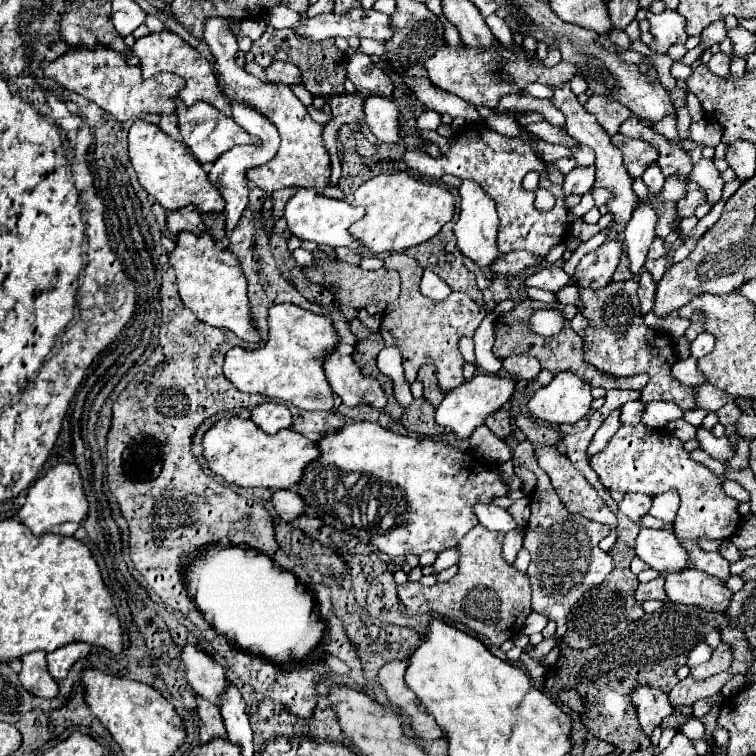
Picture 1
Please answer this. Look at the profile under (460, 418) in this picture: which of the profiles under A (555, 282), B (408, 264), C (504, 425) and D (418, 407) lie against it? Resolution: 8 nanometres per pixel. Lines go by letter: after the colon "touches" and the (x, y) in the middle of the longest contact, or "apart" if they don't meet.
A: apart
B: touches (455, 386)
C: touches (495, 411)
D: touches (436, 422)

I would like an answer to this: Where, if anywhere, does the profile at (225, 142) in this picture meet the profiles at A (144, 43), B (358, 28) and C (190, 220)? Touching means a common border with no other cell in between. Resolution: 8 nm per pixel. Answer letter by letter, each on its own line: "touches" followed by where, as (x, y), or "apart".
A: touches (205, 102)
B: apart
C: touches (190, 151)

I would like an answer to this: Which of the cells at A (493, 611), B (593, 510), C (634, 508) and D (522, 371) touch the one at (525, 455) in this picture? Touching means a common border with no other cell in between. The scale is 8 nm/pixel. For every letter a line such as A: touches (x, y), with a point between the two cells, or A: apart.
A: touches (530, 592)
B: touches (559, 495)
C: apart
D: apart

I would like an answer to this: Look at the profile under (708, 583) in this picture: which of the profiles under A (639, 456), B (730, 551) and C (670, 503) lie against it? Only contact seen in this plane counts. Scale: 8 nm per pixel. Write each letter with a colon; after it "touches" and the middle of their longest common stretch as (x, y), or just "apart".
A: touches (708, 574)
B: apart
C: apart

